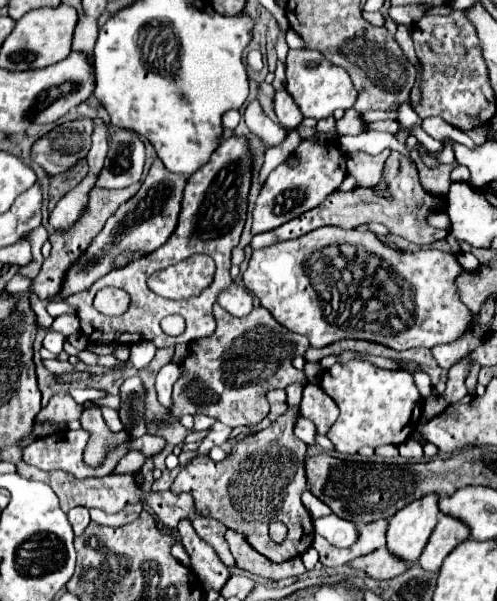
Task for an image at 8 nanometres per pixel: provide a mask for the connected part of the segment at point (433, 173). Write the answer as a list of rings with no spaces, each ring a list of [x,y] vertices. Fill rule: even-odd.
[[[410,135],[405,145],[410,149],[411,158],[416,163],[421,185],[427,192],[445,196],[448,192],[450,173],[459,163],[456,161],[453,164],[440,164],[433,168],[428,167],[421,161],[417,150],[414,148],[417,142],[417,139],[413,135]]]

